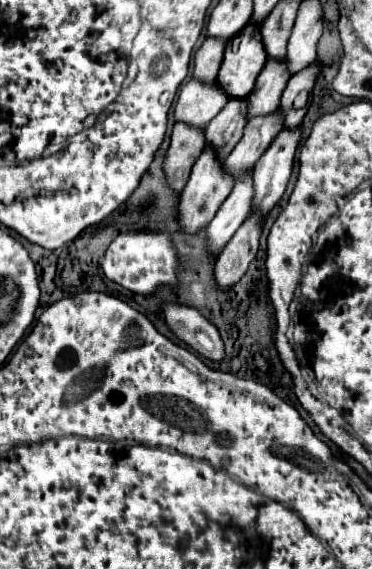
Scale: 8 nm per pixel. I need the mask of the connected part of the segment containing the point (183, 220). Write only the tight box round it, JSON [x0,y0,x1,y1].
[178,148,234,234]

